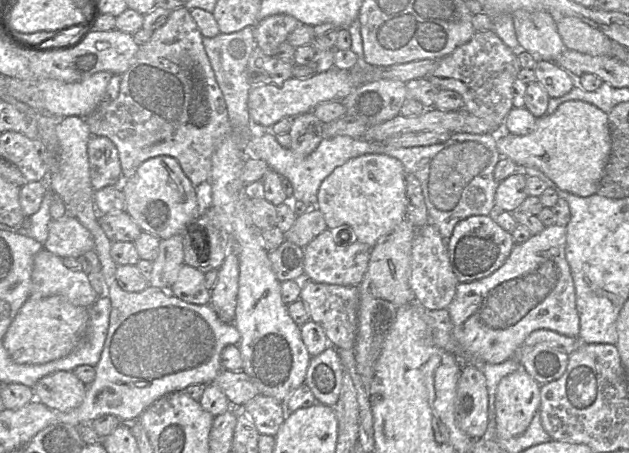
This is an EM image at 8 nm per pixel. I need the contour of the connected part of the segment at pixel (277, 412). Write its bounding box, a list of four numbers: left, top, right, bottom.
[233,394,287,436]

